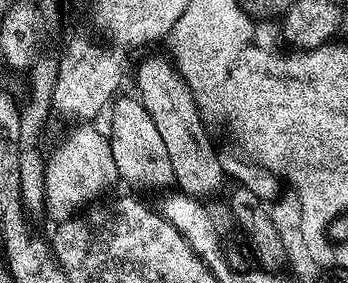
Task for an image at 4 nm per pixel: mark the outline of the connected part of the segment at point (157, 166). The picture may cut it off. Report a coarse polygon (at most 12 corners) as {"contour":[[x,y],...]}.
{"contour":[[109,105],[113,162],[124,181],[176,179],[149,110]]}

